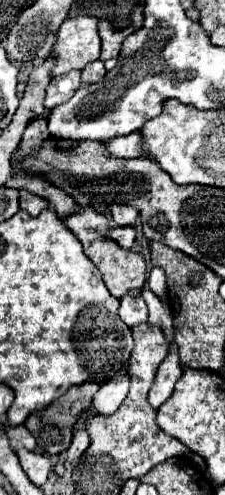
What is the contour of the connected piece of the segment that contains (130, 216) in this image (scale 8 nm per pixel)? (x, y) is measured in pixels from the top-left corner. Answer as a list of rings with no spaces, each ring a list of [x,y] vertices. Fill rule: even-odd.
[[[115,204],[115,206],[111,206],[111,216],[117,226],[135,226],[139,212],[133,206]]]

